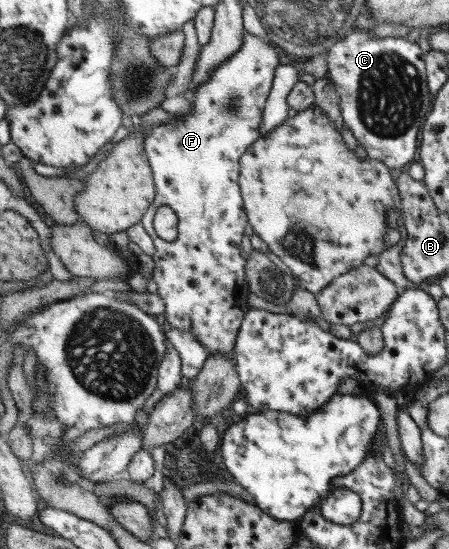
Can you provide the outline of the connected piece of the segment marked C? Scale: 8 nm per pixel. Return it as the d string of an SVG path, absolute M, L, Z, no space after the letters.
M351 31L326 54L326 75L334 83L340 97L340 116L342 125L352 132L356 143L361 145L369 159L380 161L387 169L399 169L412 161L418 147L418 130L421 129L425 115L430 111L433 95L427 89L425 64L422 51L414 43L401 37L369 39L370 31Z

